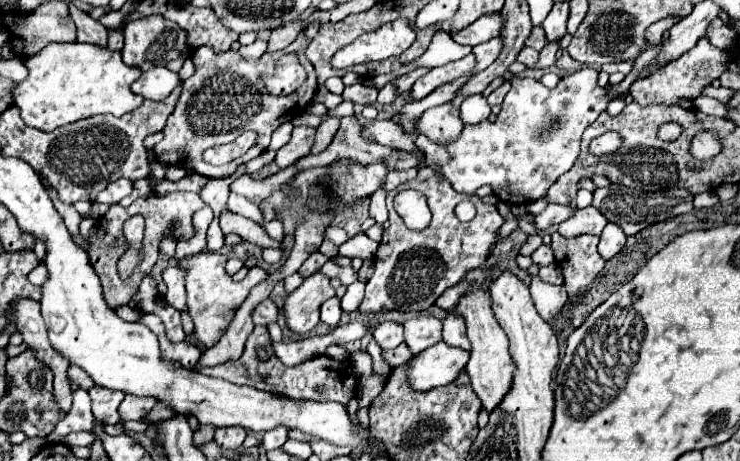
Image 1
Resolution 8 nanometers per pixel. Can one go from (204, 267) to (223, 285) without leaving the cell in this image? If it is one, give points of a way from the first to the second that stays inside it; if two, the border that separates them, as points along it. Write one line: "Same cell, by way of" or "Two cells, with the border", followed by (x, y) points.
Same cell, by way of (213, 278)

